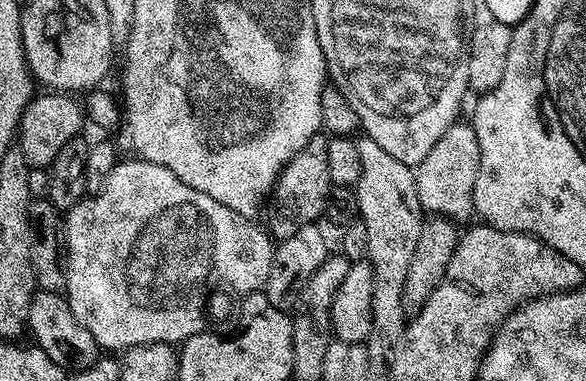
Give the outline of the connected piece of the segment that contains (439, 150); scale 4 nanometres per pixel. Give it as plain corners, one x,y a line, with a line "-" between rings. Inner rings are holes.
465,120
453,122
448,132
444,132
444,136
436,140
432,152
424,156
424,160
418,163
414,171
416,190
423,211
430,216
448,218
455,224
469,223
475,217
474,189
479,168
480,144
476,140
473,125

